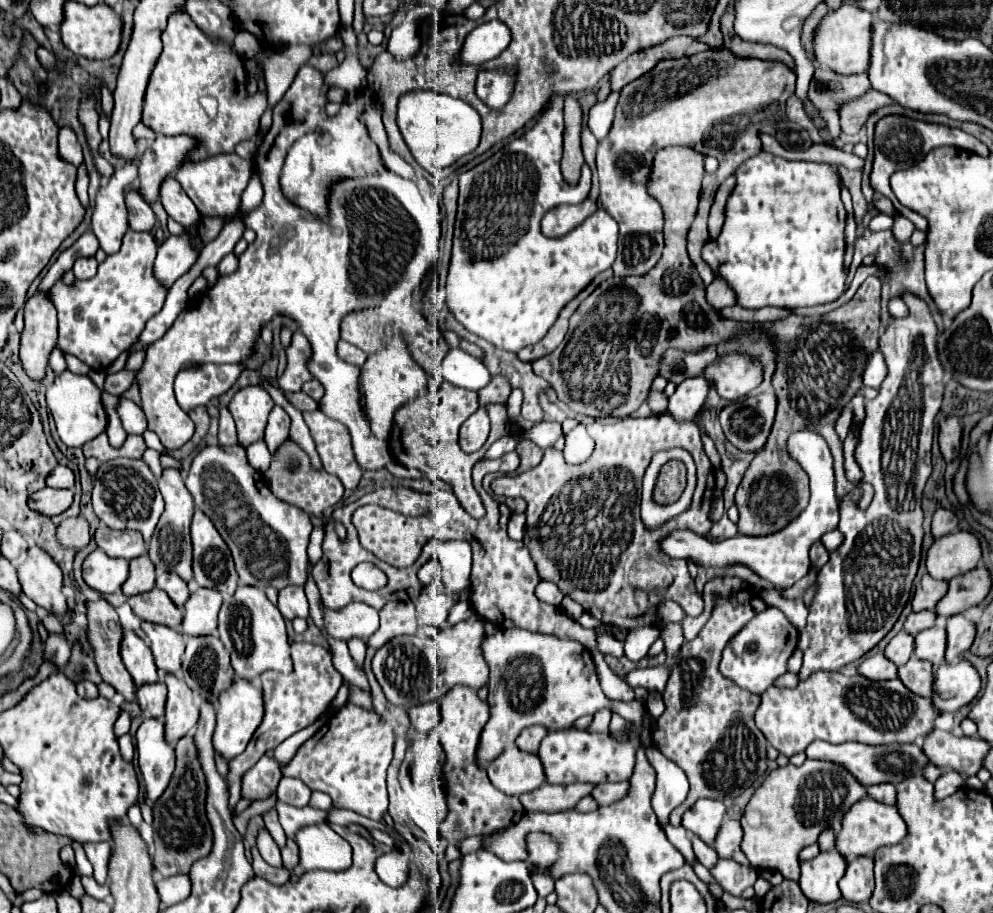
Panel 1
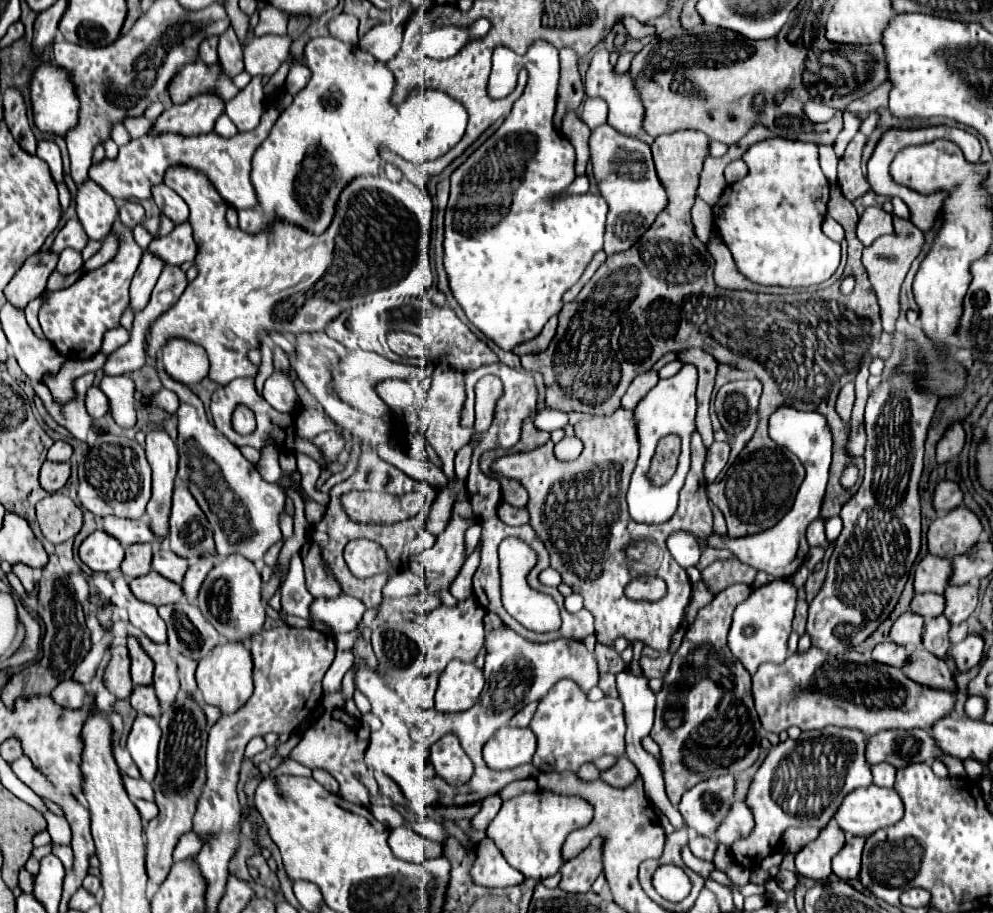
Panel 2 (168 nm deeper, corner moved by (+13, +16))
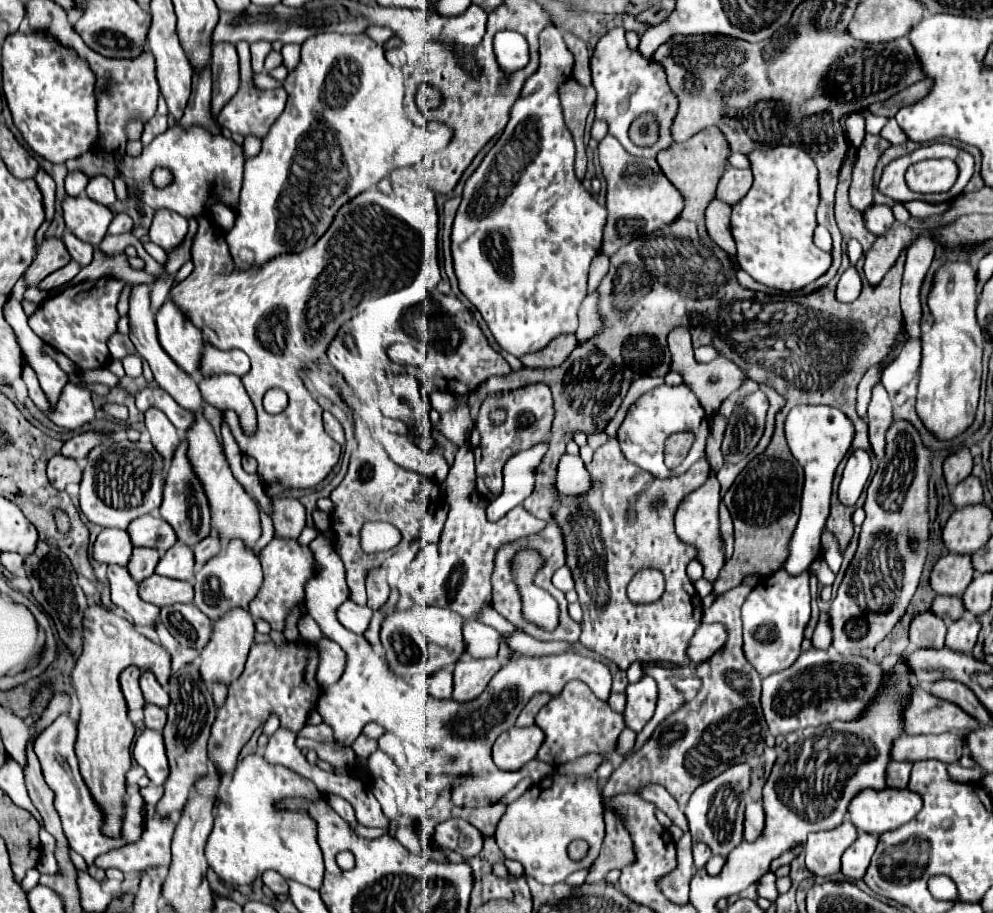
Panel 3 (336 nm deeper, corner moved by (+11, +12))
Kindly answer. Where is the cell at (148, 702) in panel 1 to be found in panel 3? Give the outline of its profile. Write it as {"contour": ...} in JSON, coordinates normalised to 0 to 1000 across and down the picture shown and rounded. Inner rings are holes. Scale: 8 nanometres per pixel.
{"contour":[[[146,771],[144,775],[146,780],[146,795],[154,797],[154,800],[164,800],[166,789],[168,789],[168,780],[156,771]]]}

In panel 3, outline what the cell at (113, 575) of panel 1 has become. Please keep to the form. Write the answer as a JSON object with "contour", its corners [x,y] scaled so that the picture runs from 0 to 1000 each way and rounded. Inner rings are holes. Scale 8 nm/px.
{"contour":[[[104,578],[104,583],[98,587],[94,596],[94,611],[100,618],[118,618],[128,620],[132,611],[134,596],[130,591],[130,585],[126,581],[112,581]]]}

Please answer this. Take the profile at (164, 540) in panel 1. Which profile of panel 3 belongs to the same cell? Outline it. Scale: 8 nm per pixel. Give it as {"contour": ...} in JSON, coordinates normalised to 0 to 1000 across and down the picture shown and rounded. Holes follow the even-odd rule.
{"contour":[[[156,447],[146,451],[146,467],[152,475],[152,486],[158,491],[158,495],[166,504],[166,524],[168,524],[168,515],[174,504],[174,495],[182,486],[178,469],[170,462],[170,458],[162,449],[156,449]]]}

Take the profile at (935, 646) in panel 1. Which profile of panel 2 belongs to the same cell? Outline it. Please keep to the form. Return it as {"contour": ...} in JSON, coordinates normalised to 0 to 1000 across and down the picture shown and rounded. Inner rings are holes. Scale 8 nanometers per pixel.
{"contour":[[[952,675],[936,677],[934,686],[932,686],[932,697],[930,697],[932,712],[950,721],[958,708],[956,690],[958,690],[958,683],[952,679]]]}

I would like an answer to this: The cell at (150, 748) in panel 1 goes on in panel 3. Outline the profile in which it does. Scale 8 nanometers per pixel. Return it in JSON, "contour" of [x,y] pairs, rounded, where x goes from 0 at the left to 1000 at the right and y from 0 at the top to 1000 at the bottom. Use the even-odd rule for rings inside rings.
{"contour":[[[146,797],[134,817],[134,830],[140,839],[146,841],[150,854],[156,861],[162,861],[168,854],[170,839],[166,830],[166,817],[164,817],[162,802]]]}

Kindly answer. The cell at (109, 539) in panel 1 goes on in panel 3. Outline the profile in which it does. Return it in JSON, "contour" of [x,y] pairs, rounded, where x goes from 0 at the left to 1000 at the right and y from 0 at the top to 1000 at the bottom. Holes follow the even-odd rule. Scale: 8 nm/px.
{"contour":[[[146,563],[146,565],[140,565],[138,570],[134,570],[130,574],[128,583],[130,583],[134,598],[156,600],[160,605],[170,602],[178,594],[174,578],[166,570],[156,567],[152,563]]]}

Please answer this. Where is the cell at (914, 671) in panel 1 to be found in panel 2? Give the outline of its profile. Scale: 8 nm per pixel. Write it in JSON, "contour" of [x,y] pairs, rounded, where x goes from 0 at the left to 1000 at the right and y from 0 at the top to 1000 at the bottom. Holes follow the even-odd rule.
{"contour":[[[934,712],[917,714],[915,725],[909,732],[909,736],[917,745],[921,745],[921,747],[925,747],[930,751],[950,754],[950,756],[954,756],[958,760],[964,758],[964,751],[962,751],[962,745],[960,745],[960,736],[952,727],[952,723],[944,721],[944,719],[938,719],[938,714],[934,714]]]}

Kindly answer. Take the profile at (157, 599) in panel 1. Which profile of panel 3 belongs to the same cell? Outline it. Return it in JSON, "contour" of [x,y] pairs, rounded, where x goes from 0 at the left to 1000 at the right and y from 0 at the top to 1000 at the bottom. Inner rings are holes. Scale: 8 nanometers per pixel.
{"contour":[[[160,629],[150,631],[148,635],[140,637],[140,653],[160,666],[172,664],[178,659],[192,659],[194,657],[194,642],[190,637],[164,633]]]}

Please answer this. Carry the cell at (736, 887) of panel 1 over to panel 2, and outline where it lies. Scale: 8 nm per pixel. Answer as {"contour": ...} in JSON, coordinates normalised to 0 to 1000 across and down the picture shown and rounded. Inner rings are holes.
{"contour":[[[694,913],[694,929],[702,940],[718,942],[718,935],[722,931],[722,922],[716,918],[710,918],[710,916],[696,916]]]}

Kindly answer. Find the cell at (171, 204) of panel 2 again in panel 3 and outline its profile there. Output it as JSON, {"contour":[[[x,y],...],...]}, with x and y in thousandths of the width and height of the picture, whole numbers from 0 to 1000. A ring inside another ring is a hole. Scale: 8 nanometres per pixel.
{"contour":[[[162,228],[156,232],[156,239],[154,239],[154,245],[150,252],[150,261],[156,267],[164,269],[166,276],[170,276],[178,267],[182,267],[182,263],[186,261],[188,248],[190,248],[190,241],[186,237],[174,232],[174,230]]]}

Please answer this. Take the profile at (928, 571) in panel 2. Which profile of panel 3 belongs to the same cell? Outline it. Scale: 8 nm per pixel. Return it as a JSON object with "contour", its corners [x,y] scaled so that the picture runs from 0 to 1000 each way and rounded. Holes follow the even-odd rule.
{"contour":[[[966,607],[948,609],[936,631],[938,644],[944,651],[956,651],[956,653],[968,653],[978,635],[980,635],[978,609],[966,609]]]}

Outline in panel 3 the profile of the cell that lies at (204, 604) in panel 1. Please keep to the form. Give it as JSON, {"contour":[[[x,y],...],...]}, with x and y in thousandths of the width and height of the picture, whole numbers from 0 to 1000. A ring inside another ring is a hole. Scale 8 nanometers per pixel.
{"contour":[[[217,583],[210,587],[210,591],[202,591],[202,596],[198,596],[194,602],[196,605],[196,624],[204,622],[204,618],[208,613],[212,613],[215,609],[219,609],[219,605],[223,605],[223,600],[225,600],[225,594],[219,591]]]}

